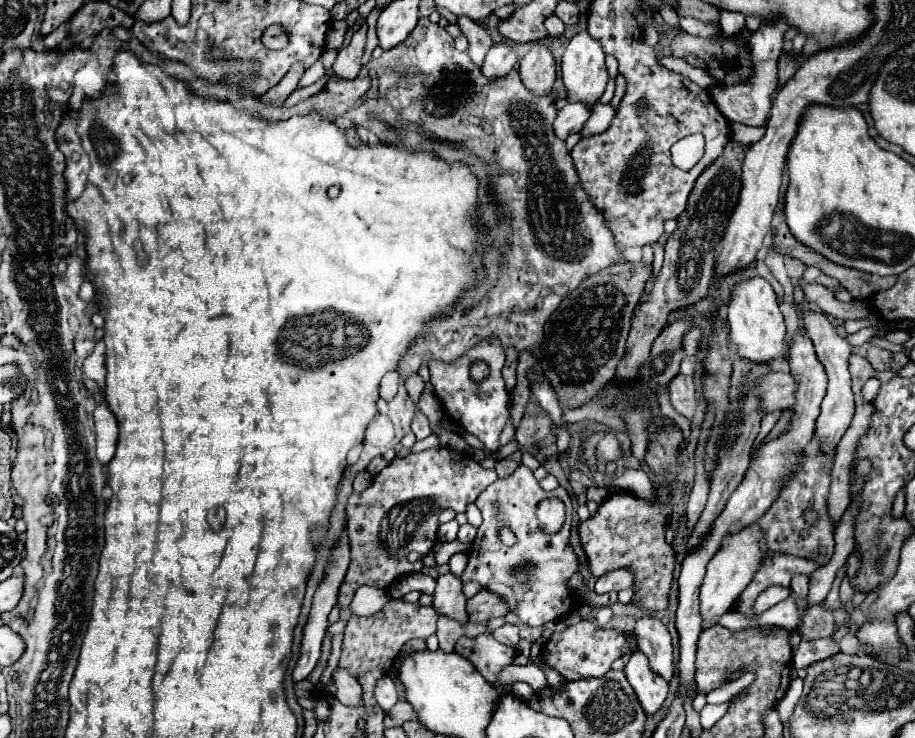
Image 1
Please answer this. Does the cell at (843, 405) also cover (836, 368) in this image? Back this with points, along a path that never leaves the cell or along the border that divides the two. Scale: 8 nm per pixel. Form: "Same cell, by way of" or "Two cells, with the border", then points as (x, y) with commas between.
Same cell, by way of (841, 386)

